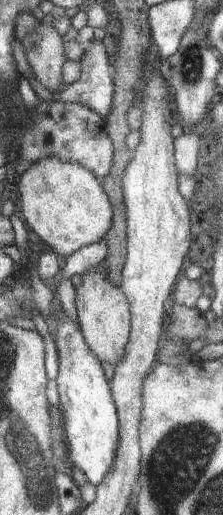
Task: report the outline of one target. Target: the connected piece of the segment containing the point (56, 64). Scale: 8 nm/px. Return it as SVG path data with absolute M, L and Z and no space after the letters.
M40 21L37 28L24 38L26 56L39 80L54 96L63 88L63 69L67 62L65 40L53 25Z

